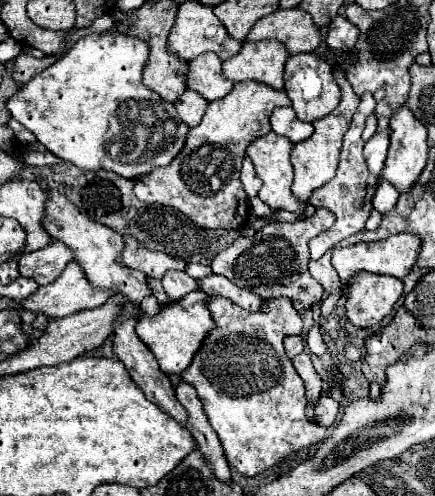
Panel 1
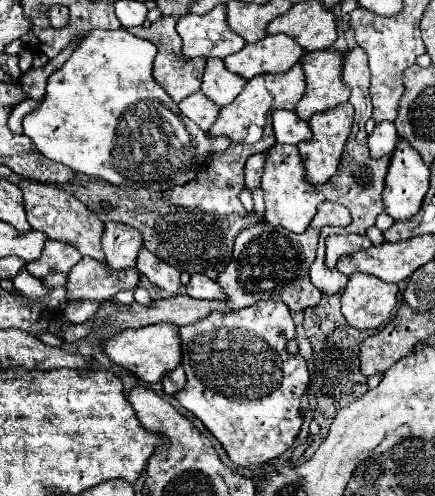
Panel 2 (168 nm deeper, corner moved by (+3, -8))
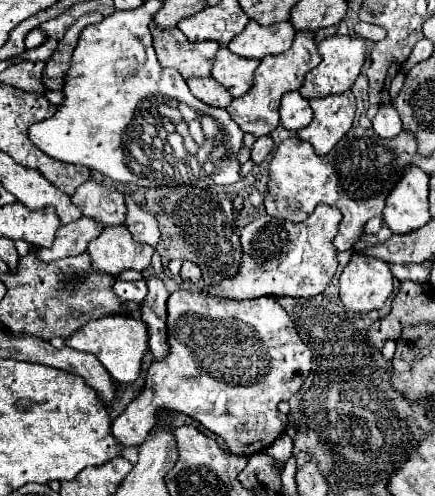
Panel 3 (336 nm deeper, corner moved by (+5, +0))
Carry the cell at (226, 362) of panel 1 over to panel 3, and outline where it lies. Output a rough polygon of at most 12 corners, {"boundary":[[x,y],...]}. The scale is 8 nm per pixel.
{"boundary":[[277,298],[167,300],[169,354],[113,422],[145,442],[159,406],[237,456],[289,424],[311,372]]}

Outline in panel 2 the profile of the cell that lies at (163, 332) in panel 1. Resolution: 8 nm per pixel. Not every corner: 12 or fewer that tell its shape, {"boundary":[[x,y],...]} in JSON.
{"boundary":[[173,324],[123,330],[103,354],[145,384],[181,364]]}

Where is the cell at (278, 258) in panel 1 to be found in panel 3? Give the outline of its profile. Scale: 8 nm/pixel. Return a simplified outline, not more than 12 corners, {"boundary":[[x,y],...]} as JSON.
{"boundary":[[341,212],[241,230],[241,266],[203,288],[231,300],[311,298],[337,270]]}

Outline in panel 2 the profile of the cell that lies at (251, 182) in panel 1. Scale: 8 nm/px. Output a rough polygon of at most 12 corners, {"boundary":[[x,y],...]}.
{"boundary":[[265,152],[253,154],[245,164],[245,186],[259,186]]}

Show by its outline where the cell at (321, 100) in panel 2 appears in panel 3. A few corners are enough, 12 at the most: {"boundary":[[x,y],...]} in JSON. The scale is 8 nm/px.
{"boundary":[[335,34],[299,88],[305,100],[353,86],[367,58],[363,38]]}

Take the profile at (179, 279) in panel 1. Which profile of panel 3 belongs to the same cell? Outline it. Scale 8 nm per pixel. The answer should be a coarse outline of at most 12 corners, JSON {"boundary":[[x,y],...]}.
{"boundary":[[129,196],[127,220],[139,244],[157,246],[157,220],[139,208]]}

